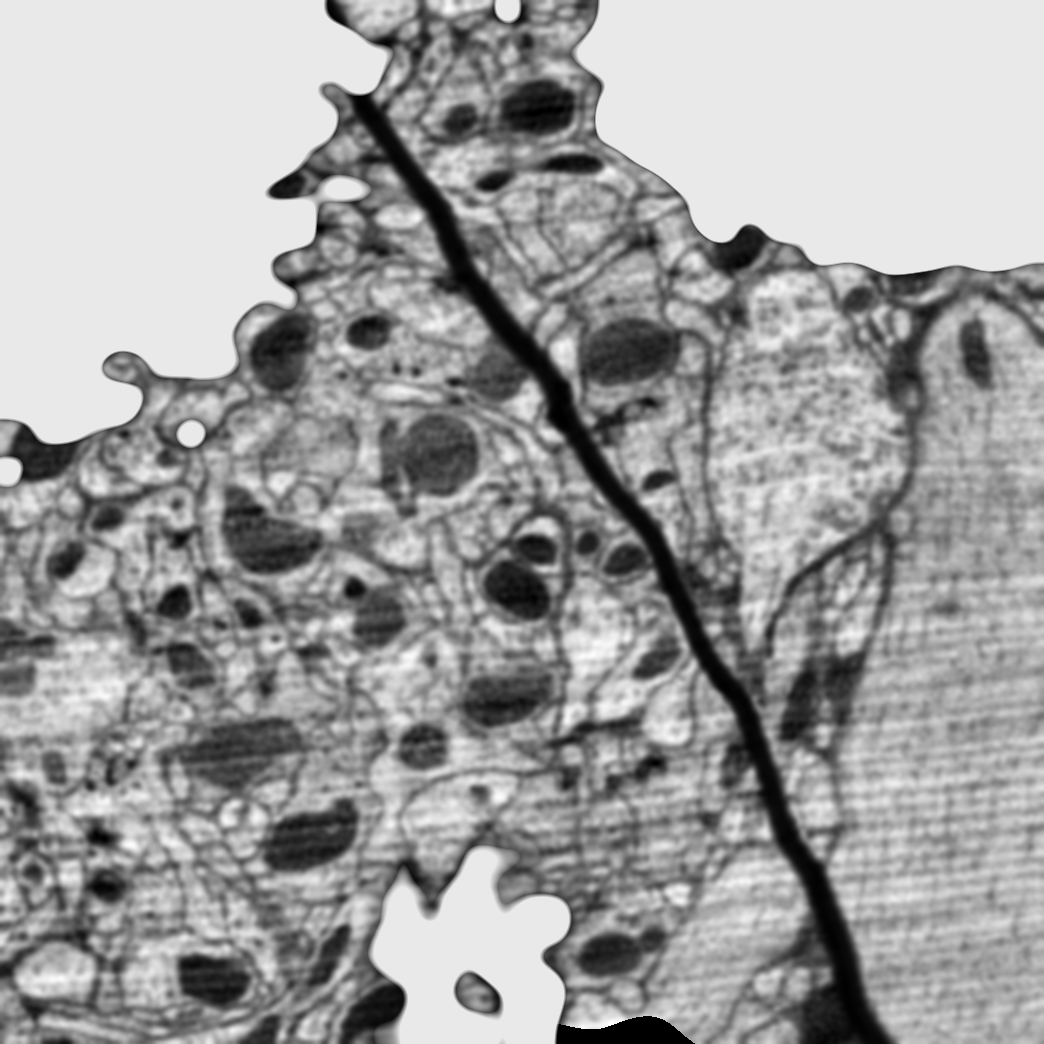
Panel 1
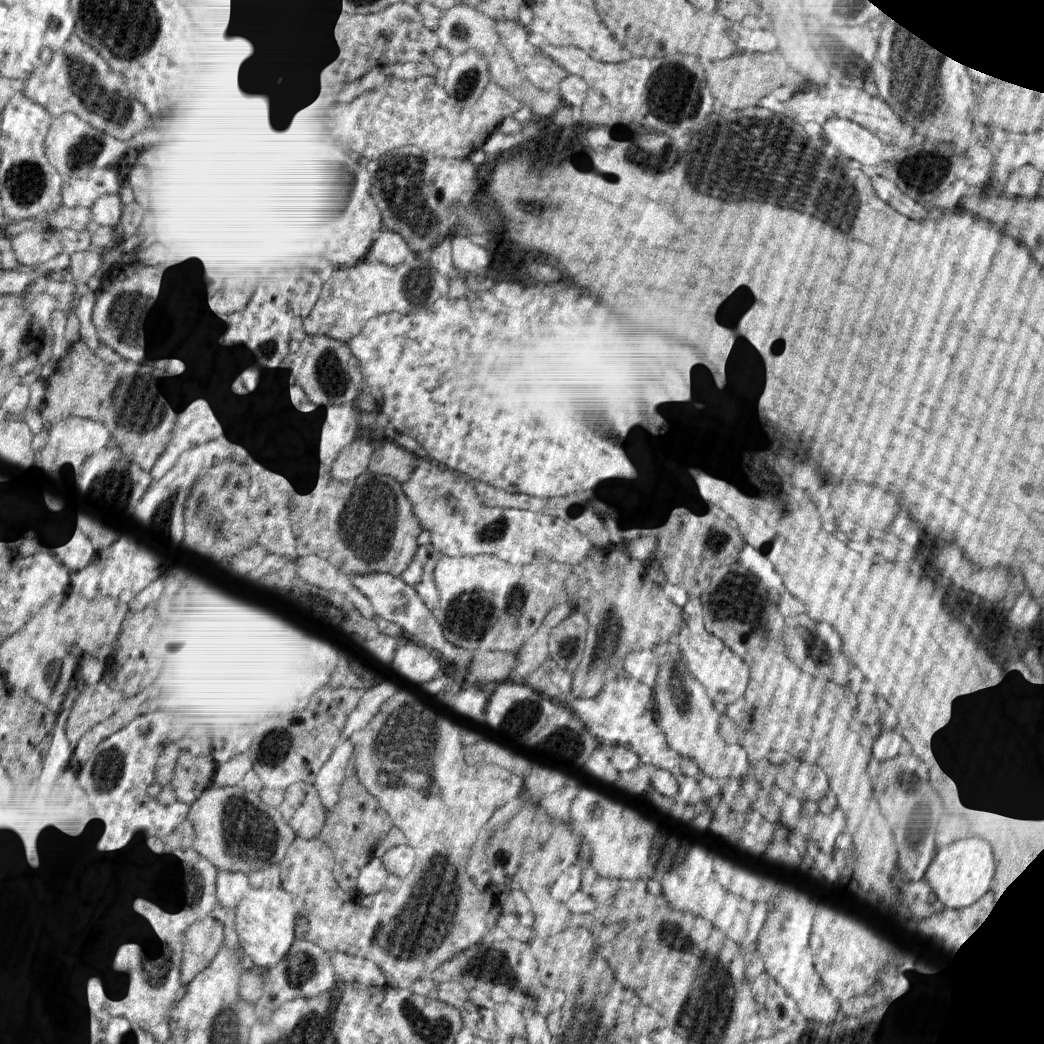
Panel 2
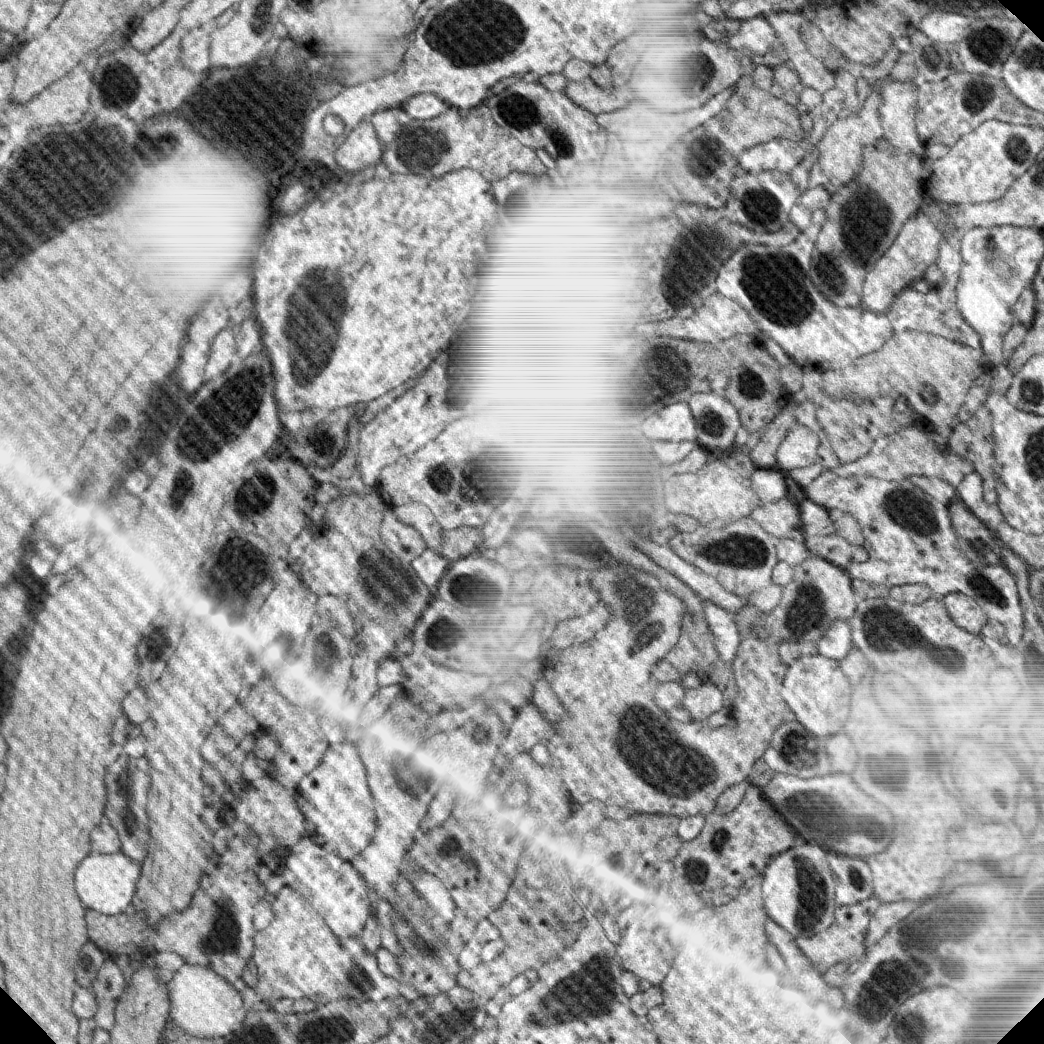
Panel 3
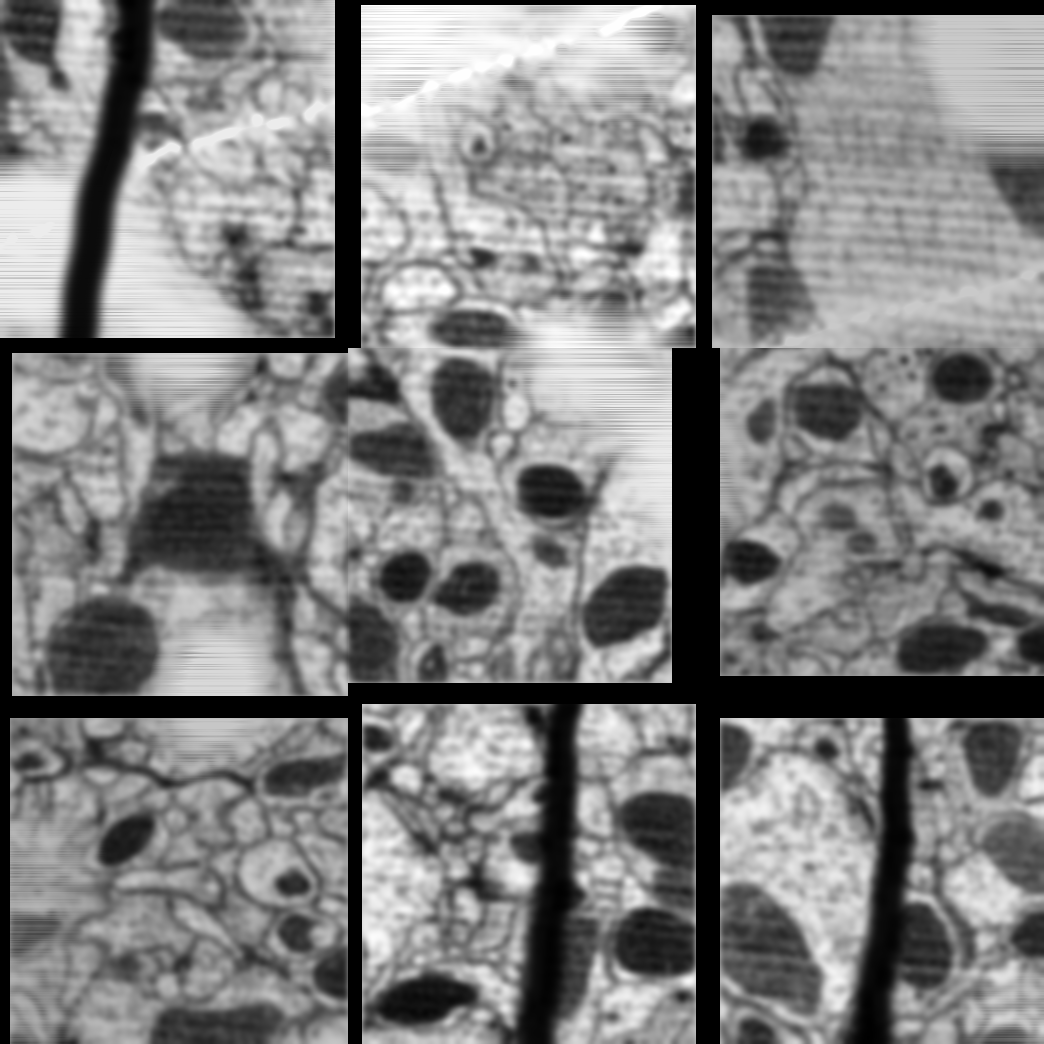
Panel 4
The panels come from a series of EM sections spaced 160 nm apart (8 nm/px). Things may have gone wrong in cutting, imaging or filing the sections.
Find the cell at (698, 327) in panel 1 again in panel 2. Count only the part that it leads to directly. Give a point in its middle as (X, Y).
(352, 460)

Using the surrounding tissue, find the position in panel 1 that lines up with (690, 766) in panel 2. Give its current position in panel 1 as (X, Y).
(568, 731)

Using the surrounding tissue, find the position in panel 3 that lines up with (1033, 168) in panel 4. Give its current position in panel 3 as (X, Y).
(96, 474)

